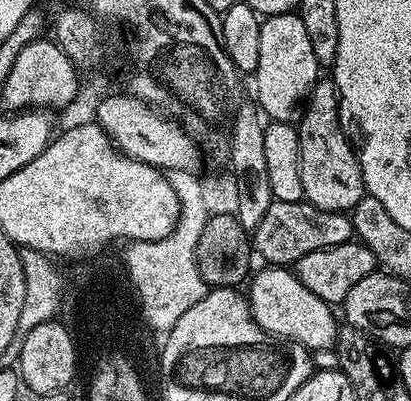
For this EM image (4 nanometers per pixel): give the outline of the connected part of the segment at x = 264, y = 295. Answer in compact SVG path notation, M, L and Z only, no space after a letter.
M264 265L261 268L260 272L257 270L251 276L250 282L247 284L247 287L249 287L248 291L246 290L246 298L248 300L248 307L252 311L252 319L266 333L276 335L280 339L293 339L295 343L300 343L308 348L309 352L331 352L336 345L336 333L338 330L336 315L332 312L335 310L326 301L322 301L322 297L318 297L318 293L310 293L310 289L306 289L306 285L302 285L299 277L289 270L288 267Z

